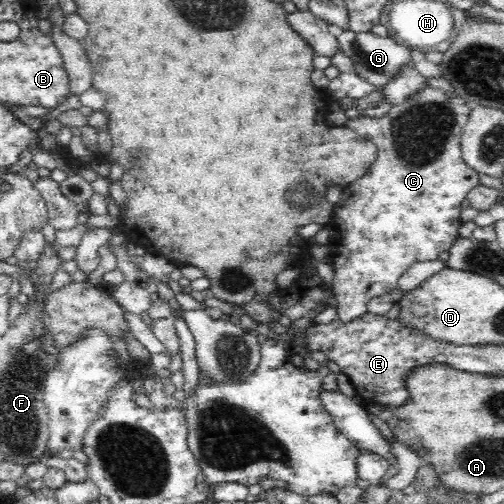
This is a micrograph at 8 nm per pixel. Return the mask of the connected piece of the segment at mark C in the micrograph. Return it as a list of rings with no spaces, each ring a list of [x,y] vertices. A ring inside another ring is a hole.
[[[427,87],[393,106],[381,118],[359,115],[348,119],[344,125],[370,139],[378,149],[378,156],[365,176],[343,188],[340,200],[335,204],[334,216],[326,224],[330,230],[326,245],[330,249],[334,271],[332,289],[337,301],[338,319],[350,320],[368,313],[368,300],[400,287],[399,280],[411,264],[435,261],[438,254],[449,250],[460,237],[458,228],[463,223],[460,204],[480,186],[480,176],[462,160],[461,155],[461,136],[470,120],[470,112],[464,99],[458,96],[450,99],[444,91]]]

